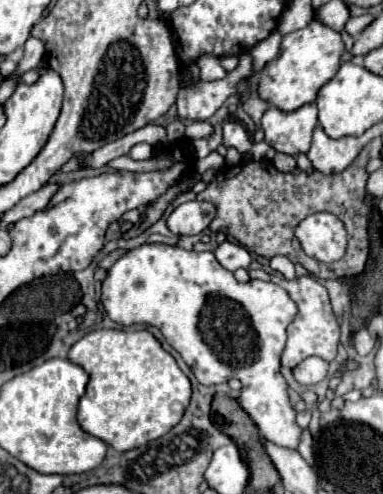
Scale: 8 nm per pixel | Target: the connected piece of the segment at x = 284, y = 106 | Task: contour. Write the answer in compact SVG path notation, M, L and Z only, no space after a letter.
M315 19L307 27L283 35L279 55L259 73L259 97L285 113L297 111L305 103L313 103L319 87L339 71L343 49L341 35L315 23Z

